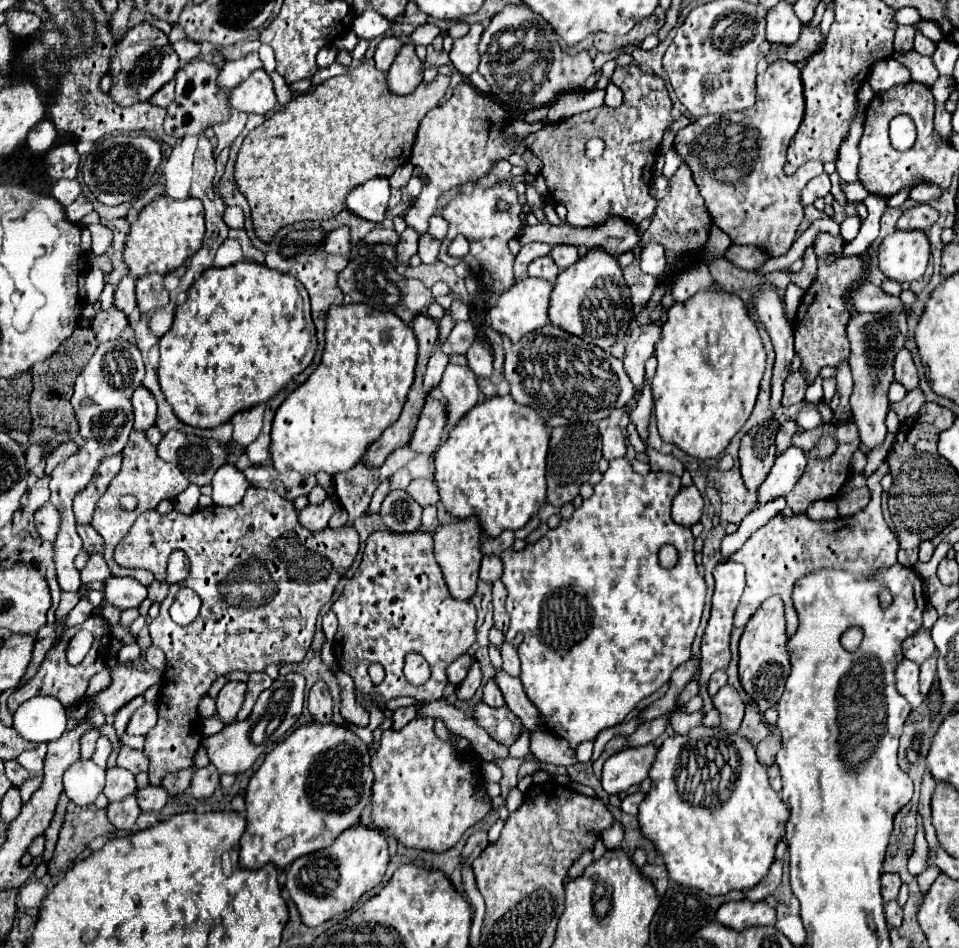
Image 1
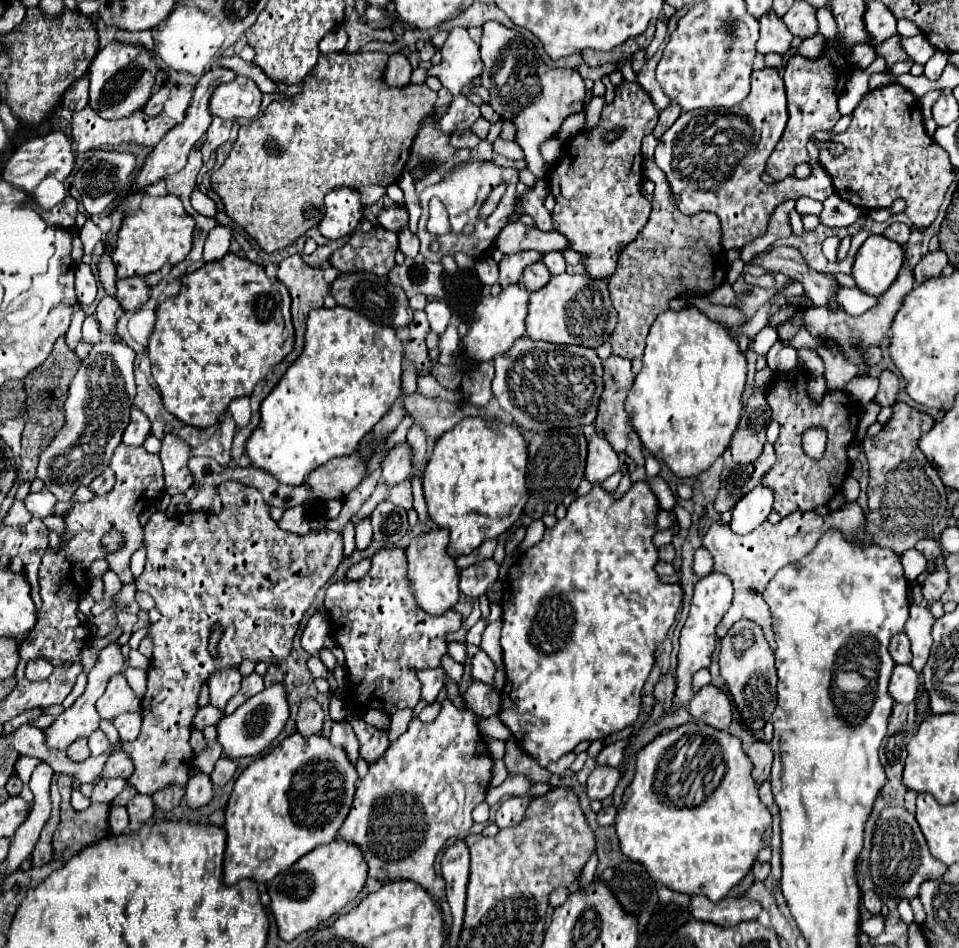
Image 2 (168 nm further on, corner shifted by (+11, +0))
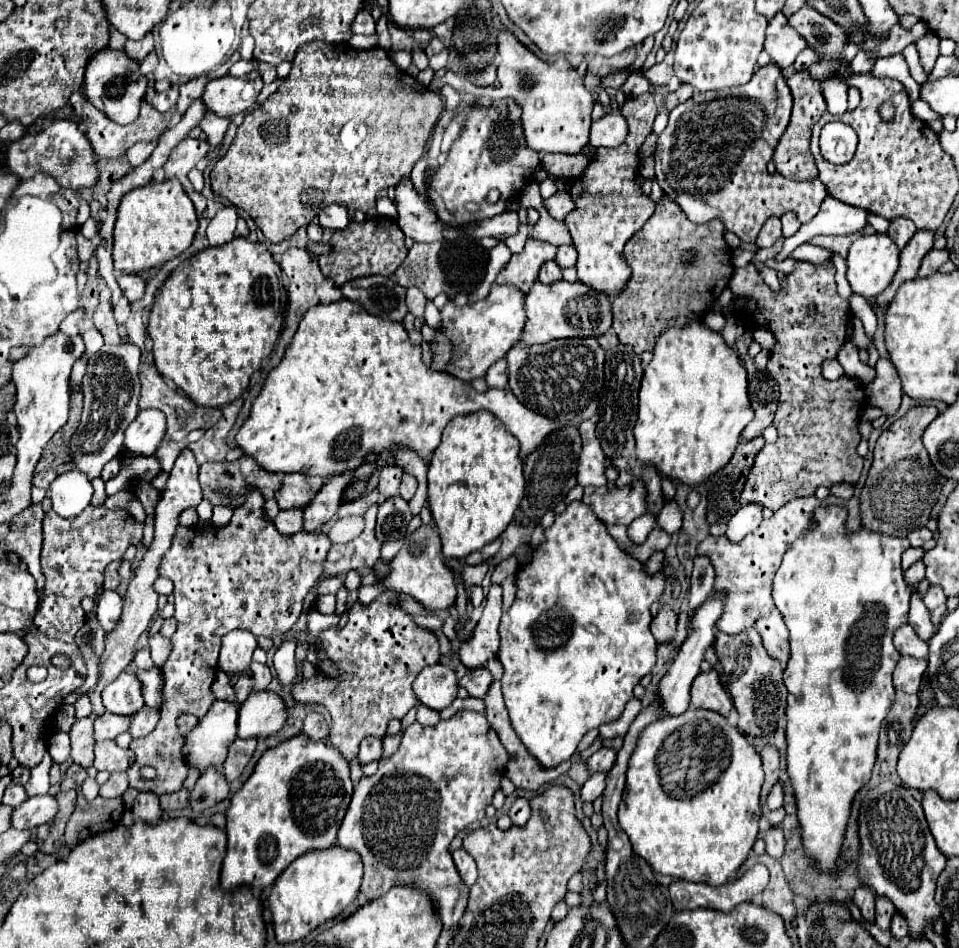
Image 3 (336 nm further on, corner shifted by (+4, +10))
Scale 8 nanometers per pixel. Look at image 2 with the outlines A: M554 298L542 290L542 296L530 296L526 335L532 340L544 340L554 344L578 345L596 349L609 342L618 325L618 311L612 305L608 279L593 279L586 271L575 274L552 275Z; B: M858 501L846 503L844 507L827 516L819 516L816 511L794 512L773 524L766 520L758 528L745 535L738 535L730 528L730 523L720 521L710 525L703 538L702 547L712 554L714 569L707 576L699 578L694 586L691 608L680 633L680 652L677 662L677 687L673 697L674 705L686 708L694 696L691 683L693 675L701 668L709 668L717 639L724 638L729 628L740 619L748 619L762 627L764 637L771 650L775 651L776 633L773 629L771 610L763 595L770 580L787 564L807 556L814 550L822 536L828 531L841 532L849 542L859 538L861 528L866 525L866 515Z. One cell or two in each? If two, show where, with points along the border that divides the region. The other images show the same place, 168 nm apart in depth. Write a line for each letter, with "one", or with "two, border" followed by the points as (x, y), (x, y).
A: one
B: two, border (713, 571), (721, 570), (724, 572), (732, 584), (731, 604), (714, 629), (717, 638)

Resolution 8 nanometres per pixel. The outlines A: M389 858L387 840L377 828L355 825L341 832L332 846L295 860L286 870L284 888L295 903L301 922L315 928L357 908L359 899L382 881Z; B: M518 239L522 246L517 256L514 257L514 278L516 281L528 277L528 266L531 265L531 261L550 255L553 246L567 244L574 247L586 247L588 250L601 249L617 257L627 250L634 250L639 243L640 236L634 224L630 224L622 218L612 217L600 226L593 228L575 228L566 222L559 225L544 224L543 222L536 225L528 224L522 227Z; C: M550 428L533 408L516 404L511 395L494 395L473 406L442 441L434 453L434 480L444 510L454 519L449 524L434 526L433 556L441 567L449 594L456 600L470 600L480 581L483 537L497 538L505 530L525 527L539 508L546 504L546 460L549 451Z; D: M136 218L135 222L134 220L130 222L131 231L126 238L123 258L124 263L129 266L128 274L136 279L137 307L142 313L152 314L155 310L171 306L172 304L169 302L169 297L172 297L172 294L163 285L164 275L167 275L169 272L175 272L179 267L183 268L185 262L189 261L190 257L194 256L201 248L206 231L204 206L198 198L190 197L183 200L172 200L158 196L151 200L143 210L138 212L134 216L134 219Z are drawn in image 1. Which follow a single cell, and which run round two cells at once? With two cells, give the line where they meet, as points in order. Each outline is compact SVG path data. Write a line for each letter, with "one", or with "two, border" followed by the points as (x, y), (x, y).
A: one
B: two, border (522, 245), (531, 241), (543, 241), (552, 246)
C: two, border (454, 519), (465, 519), (472, 516), (477, 521), (483, 536)
D: two, border (163, 275), (152, 272), (141, 275), (136, 279)

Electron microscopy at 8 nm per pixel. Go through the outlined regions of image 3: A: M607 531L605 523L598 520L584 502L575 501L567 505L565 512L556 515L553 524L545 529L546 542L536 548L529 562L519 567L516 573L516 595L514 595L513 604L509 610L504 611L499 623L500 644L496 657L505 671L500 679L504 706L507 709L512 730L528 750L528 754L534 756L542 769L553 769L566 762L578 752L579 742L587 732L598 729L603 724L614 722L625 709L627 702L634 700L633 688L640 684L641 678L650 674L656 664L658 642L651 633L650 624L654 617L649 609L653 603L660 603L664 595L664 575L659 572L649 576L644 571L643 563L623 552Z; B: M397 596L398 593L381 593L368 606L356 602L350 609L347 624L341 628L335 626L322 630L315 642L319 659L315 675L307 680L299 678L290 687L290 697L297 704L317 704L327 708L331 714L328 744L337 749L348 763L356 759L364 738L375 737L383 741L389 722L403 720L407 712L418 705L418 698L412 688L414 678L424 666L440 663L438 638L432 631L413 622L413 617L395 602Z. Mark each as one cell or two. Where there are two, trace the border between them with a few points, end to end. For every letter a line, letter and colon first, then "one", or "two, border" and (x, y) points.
A: one
B: one

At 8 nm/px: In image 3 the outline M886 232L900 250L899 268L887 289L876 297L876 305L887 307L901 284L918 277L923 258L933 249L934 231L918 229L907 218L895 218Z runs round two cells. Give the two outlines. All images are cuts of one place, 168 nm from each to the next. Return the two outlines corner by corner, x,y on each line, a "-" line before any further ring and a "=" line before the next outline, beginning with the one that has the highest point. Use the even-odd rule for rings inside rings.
902,217
895,218
891,221
888,228
889,230
886,234
893,240
894,245
896,245
900,251
905,248
906,244
909,243
909,240
911,240
918,229
913,221
=
917,229
905,248
900,251
899,268
887,289
876,297
876,305
887,307
901,284
918,277
918,271
923,258
933,249
934,231

